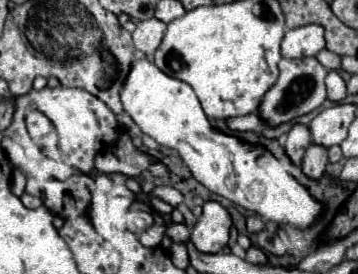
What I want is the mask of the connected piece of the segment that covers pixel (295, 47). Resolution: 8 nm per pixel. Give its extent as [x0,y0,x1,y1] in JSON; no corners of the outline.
[282,23,326,59]

